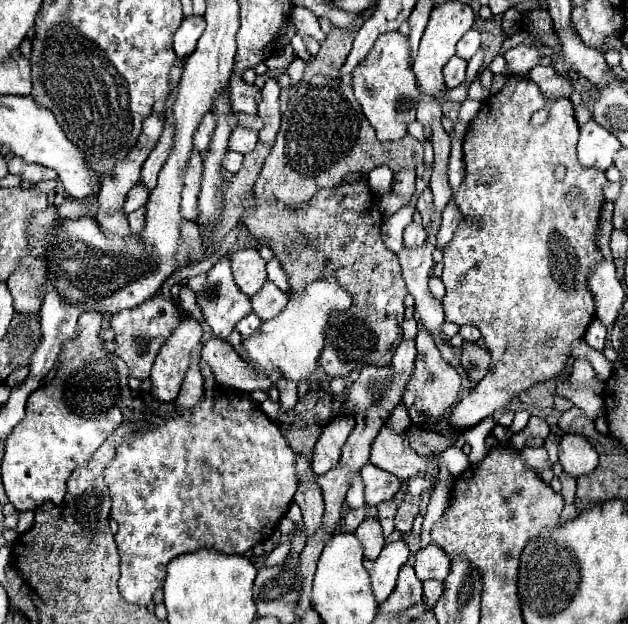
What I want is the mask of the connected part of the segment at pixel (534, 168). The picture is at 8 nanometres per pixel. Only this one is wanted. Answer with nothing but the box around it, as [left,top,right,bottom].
[442,76,608,430]

